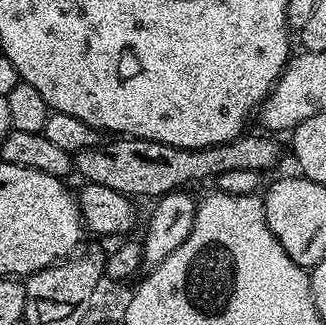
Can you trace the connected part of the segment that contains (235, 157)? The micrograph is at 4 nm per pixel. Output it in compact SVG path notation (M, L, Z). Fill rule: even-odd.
M243 135L207 149L177 149L159 141L144 141L141 137L110 139L107 145L99 143L73 154L72 165L89 184L112 187L112 191L120 191L131 199L157 199L165 193L181 190L188 181L217 179L224 171L272 168L278 161L278 145L274 142L277 140L270 135L262 136L266 137Z

